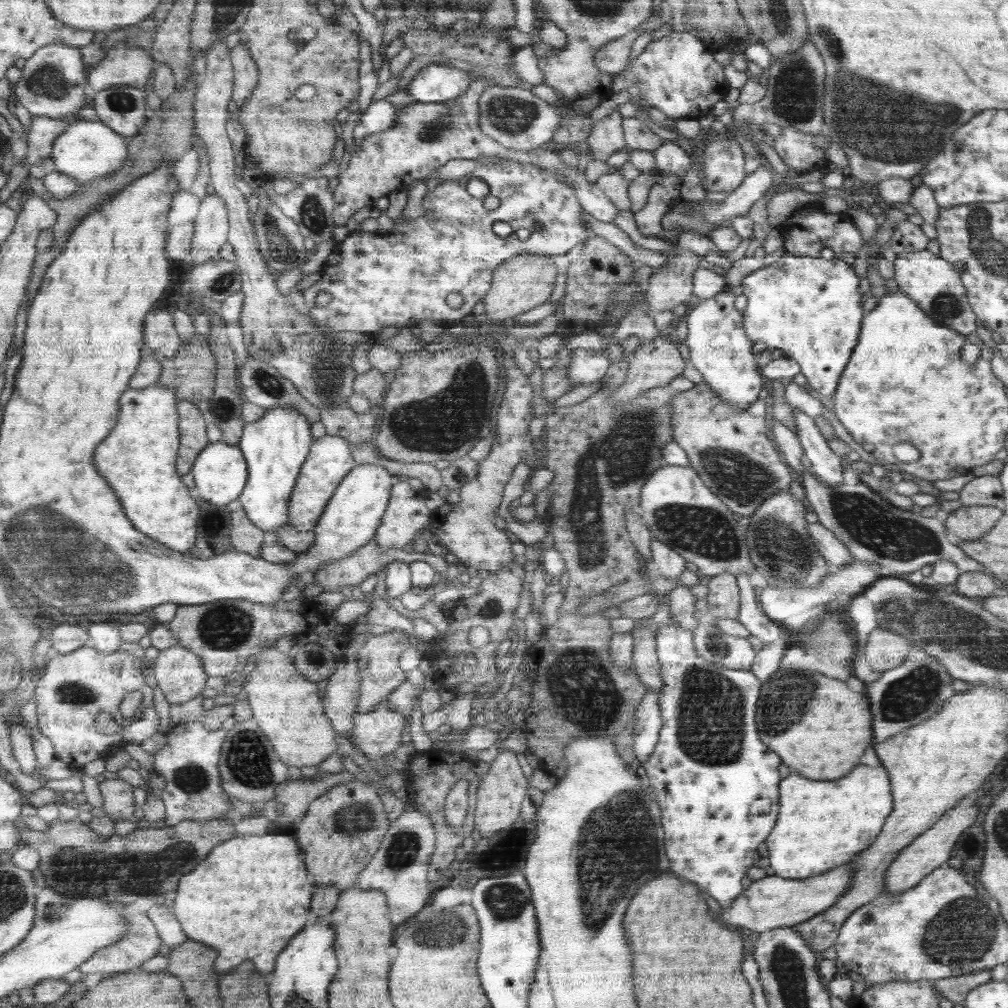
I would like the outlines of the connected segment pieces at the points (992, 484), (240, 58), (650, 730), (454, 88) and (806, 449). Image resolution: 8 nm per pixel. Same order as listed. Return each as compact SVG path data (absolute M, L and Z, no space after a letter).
M999 475L975 477L959 492L963 506L1003 506L1003 486Z
M238 42L236 48L231 51L231 57L235 63L235 93L233 100L241 108L256 88L259 70L249 53L248 47L242 42Z
M646 692L638 713L635 715L632 752L641 764L644 764L654 751L659 739L659 732L662 730L658 694L659 692Z
M449 63L431 64L416 73L409 90L418 103L444 102L464 94L475 78Z
M793 409L796 430L803 448L803 454L810 460L811 473L821 480L826 488L836 488L842 484L841 456L836 455L808 413Z

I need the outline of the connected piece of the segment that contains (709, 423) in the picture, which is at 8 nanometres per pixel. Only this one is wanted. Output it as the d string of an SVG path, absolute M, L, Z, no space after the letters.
M704 383L695 384L686 391L674 392L674 441L667 442L663 450L664 464L668 466L690 465L700 474L702 481L716 496L719 496L727 507L739 517L749 517L764 501L788 490L792 482L792 474L788 463L784 464L776 442L768 438L766 426L766 400L760 399L743 411L733 411L709 386Z

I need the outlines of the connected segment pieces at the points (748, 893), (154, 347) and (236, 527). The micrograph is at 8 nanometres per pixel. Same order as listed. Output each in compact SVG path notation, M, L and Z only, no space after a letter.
M848 862L848 866L842 866L842 870L830 869L826 873L805 879L788 879L768 873L759 881L752 881L750 886L744 890L744 894L739 894L730 906L720 909L718 907L718 910L724 910L722 922L738 926L738 928L744 927L757 933L780 927L794 927L806 922L830 909L851 888L851 882L855 876L852 864L853 862Z
M170 308L153 310L147 318L146 347L165 359L175 358L183 346L176 326L175 313Z
M242 507L232 513L232 522L230 541L235 550L255 555L257 559L261 558L259 550L268 542L267 534L247 517Z

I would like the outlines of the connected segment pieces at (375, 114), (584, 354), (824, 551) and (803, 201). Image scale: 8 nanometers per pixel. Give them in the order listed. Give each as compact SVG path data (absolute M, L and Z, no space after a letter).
M385 101L371 102L354 128L354 148L351 155L365 136L392 128L397 122L397 114L399 114L400 109L401 106Z
M576 348L570 351L570 354L573 354L572 362L569 363L565 372L565 376L569 378L570 389L601 381L610 368L611 362L608 360L606 351L594 352L594 350Z
M819 522L811 524L810 533L819 549L819 553L827 559L830 572L836 572L840 570L841 566L853 561L854 558L846 545L841 543L831 530L828 530Z
M792 189L774 194L766 206L767 223L774 227L784 224L800 208L818 203L819 193L810 193L802 189Z

